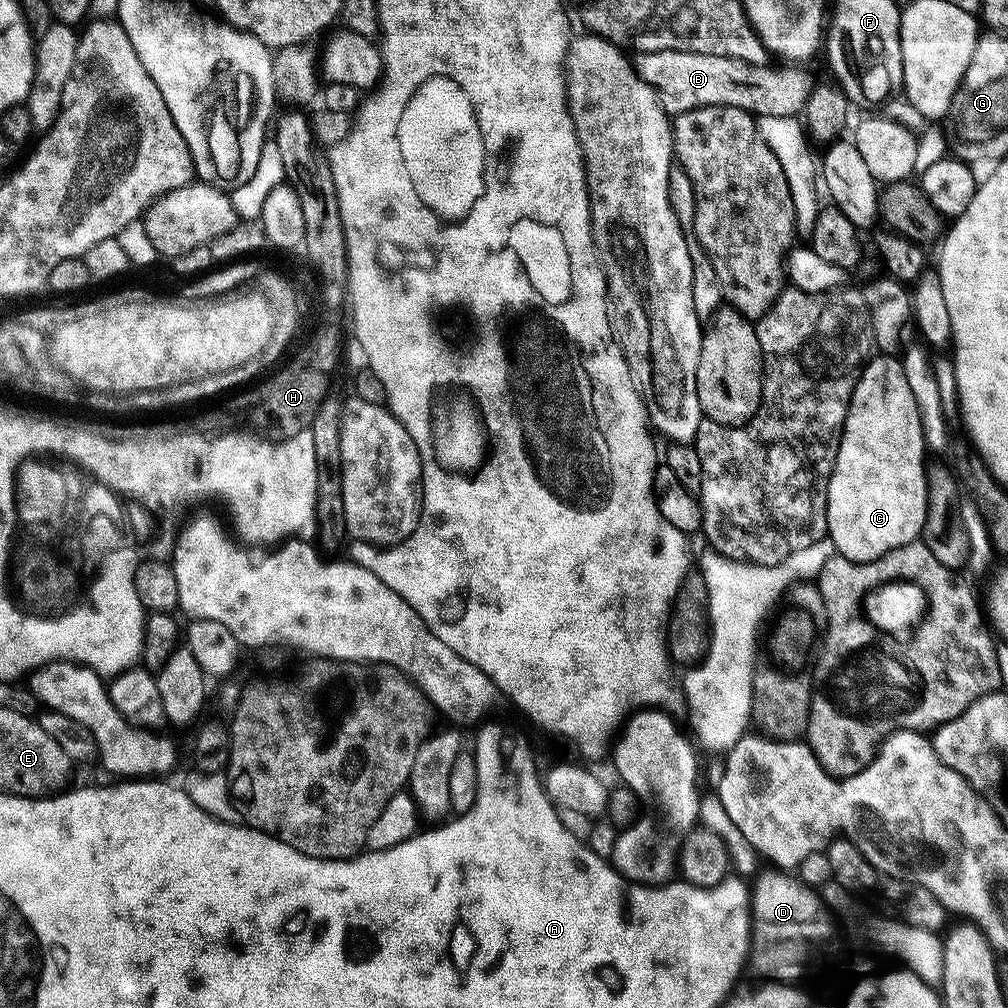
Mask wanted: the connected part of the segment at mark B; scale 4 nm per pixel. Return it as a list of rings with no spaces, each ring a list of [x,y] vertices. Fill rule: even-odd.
[[[658,50],[657,52],[636,52],[634,56],[634,67],[636,73],[642,78],[642,82],[646,82],[650,87],[656,91],[656,97],[658,102],[662,106],[662,110],[667,112],[669,117],[675,118],[686,114],[690,110],[695,108],[705,108],[706,106],[734,106],[735,108],[741,108],[747,112],[752,113],[753,116],[759,118],[762,116],[794,116],[799,117],[801,113],[807,109],[808,95],[812,92],[814,87],[814,80],[811,80],[806,73],[803,72],[803,67],[798,68],[794,72],[778,72],[773,66],[767,66],[762,64],[751,64],[750,62],[742,62],[738,58],[730,58],[729,56],[719,56],[718,54],[694,54],[693,52],[687,52],[686,50]]]

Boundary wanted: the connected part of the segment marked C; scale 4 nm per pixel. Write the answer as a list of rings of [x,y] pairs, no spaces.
[[[876,354],[865,366],[844,423],[836,466],[828,478],[828,533],[837,553],[854,562],[870,562],[898,546],[917,543],[928,521],[928,473],[918,402],[906,382],[903,363],[892,354]]]

